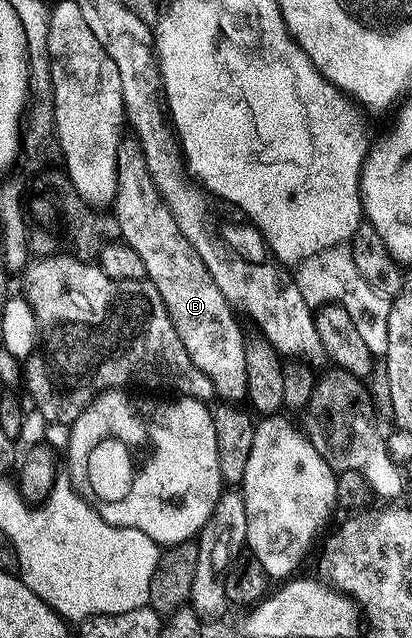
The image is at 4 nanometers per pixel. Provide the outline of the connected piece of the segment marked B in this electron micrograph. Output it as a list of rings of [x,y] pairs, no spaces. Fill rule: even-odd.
[[[137,169],[121,171],[121,187],[119,195],[113,199],[111,213],[117,216],[120,240],[131,246],[143,261],[145,277],[159,291],[171,315],[171,323],[175,331],[179,331],[187,355],[191,355],[191,363],[211,379],[213,392],[218,398],[229,403],[240,402],[248,391],[247,341],[241,334],[238,314],[216,287],[198,252],[179,231],[150,177],[145,177],[145,173]],[[141,187],[149,187],[149,193],[141,193]]]

